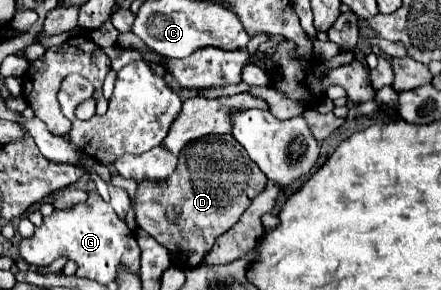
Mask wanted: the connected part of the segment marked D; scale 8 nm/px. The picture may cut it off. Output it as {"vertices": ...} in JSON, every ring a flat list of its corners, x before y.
{"vertices":[[232,135,200,137,186,145,180,153,176,171,164,181,140,181,134,195,134,215,140,229,150,233,158,243,170,251,172,265,186,271,202,263,204,255,212,249,214,241,224,235,232,225,238,223,242,213,250,207,252,197,256,197,266,187,266,175,246,157,246,151]]}

